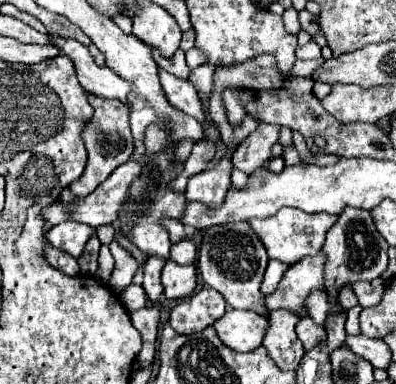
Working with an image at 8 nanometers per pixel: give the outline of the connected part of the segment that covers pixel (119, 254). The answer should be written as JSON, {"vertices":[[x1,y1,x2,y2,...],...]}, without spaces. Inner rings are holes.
{"vertices":[[112,241,108,247,110,247,110,251,112,251,114,259,116,259,116,267,114,267,112,275,110,275,108,285,110,285,116,293,122,293,122,291,132,283,132,277,134,277,134,273,136,273,136,269,138,269,138,263,136,263,134,257,132,257,126,249,122,249,116,241]]}

